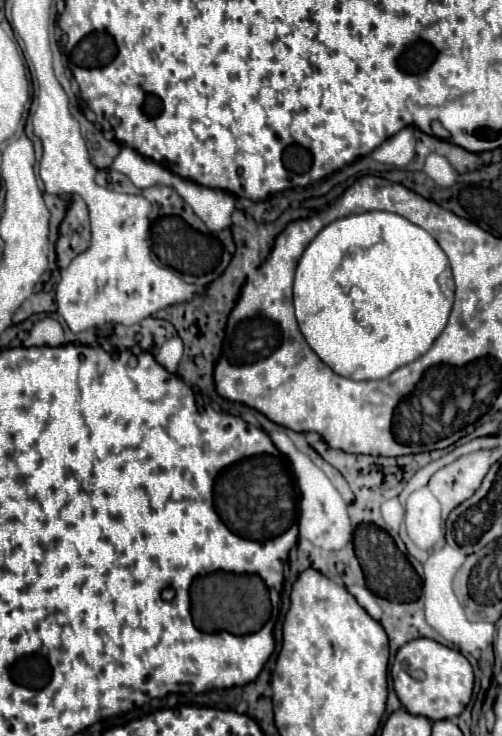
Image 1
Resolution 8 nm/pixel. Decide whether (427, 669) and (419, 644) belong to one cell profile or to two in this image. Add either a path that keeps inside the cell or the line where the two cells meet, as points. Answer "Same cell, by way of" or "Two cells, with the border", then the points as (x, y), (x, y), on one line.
Same cell, by way of (434, 659)

